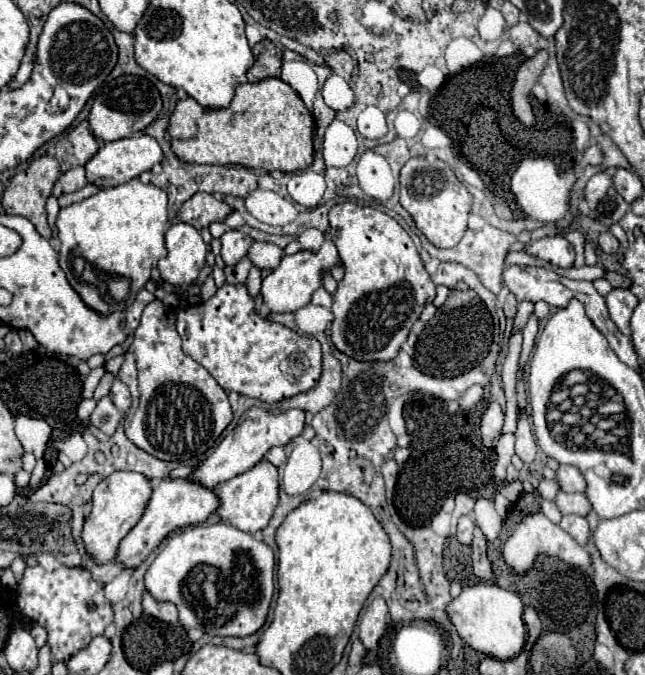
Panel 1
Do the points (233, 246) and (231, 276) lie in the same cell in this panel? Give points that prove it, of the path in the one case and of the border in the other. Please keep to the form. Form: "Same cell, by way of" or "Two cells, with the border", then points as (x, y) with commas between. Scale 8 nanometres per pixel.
Two cells, with the border (226, 266), (237, 265), (242, 259), (245, 259), (248, 256)

